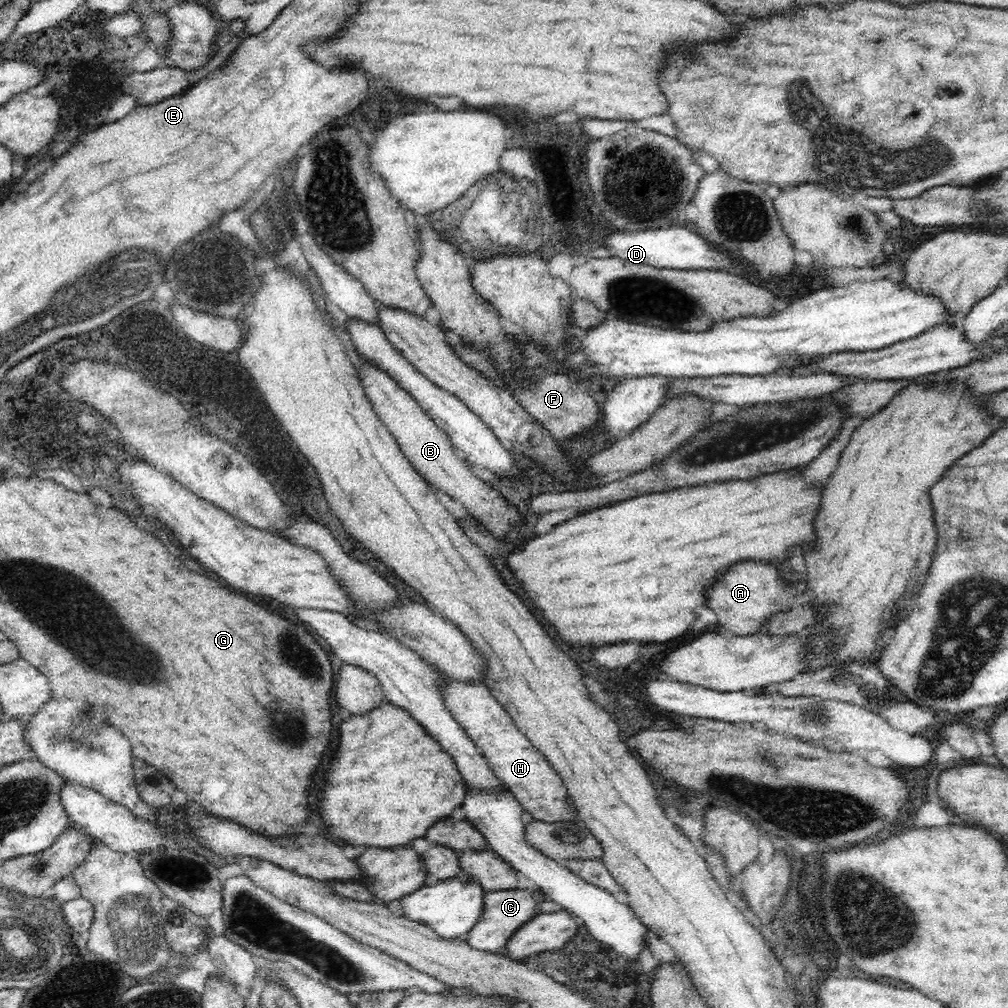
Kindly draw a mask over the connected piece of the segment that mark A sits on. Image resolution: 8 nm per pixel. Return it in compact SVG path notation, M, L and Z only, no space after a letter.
M744 560L744 564L736 564L736 568L730 568L727 574L720 576L720 580L708 590L708 608L713 610L717 616L717 625L727 628L735 636L749 636L760 632L764 628L763 624L778 610L786 608L786 600L796 594L796 586L788 586L778 574L774 565L756 564L754 560Z

